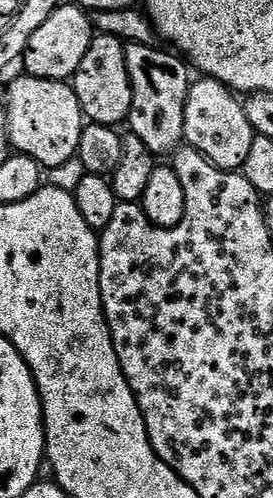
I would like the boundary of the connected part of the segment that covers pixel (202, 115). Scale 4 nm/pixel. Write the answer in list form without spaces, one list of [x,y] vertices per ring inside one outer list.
[[[194,79],[189,85],[183,126],[184,143],[199,150],[199,154],[208,158],[216,168],[222,168],[225,172],[244,169],[255,133],[251,122],[247,122],[244,103],[228,86],[220,84],[218,80]]]

